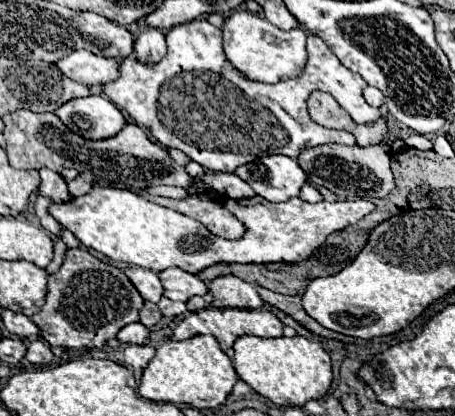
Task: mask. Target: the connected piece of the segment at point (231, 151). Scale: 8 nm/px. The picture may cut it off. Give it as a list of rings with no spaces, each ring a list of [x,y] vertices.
[[[195,19],[183,25],[175,25],[173,29],[167,31],[167,55],[157,65],[141,65],[135,57],[125,57],[121,61],[121,77],[107,83],[103,91],[117,107],[125,109],[137,125],[149,129],[153,139],[163,147],[181,149],[185,155],[189,155],[193,161],[197,161],[209,171],[235,173],[237,167],[265,155],[281,153],[295,159],[303,149],[317,147],[323,143],[355,145],[355,137],[351,133],[323,129],[311,121],[311,117],[307,115],[307,99],[313,91],[329,93],[359,125],[373,123],[381,117],[381,111],[371,107],[363,99],[363,89],[367,87],[365,79],[361,79],[361,75],[349,71],[347,67],[341,67],[339,59],[331,53],[331,49],[325,45],[321,37],[309,35],[307,51],[309,51],[309,61],[299,77],[281,81],[277,85],[265,85],[247,79],[245,75],[241,75],[241,71],[237,71],[229,63],[223,51],[221,29],[211,25],[207,19]]]

